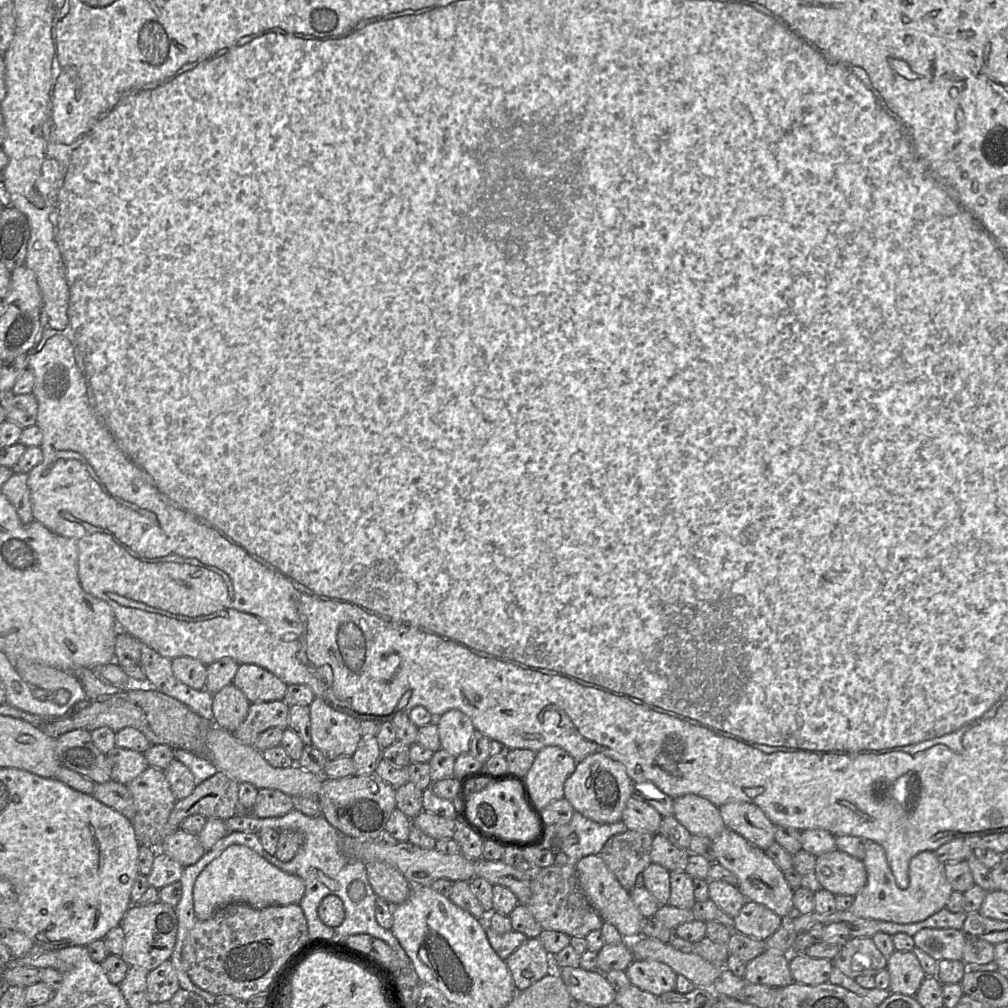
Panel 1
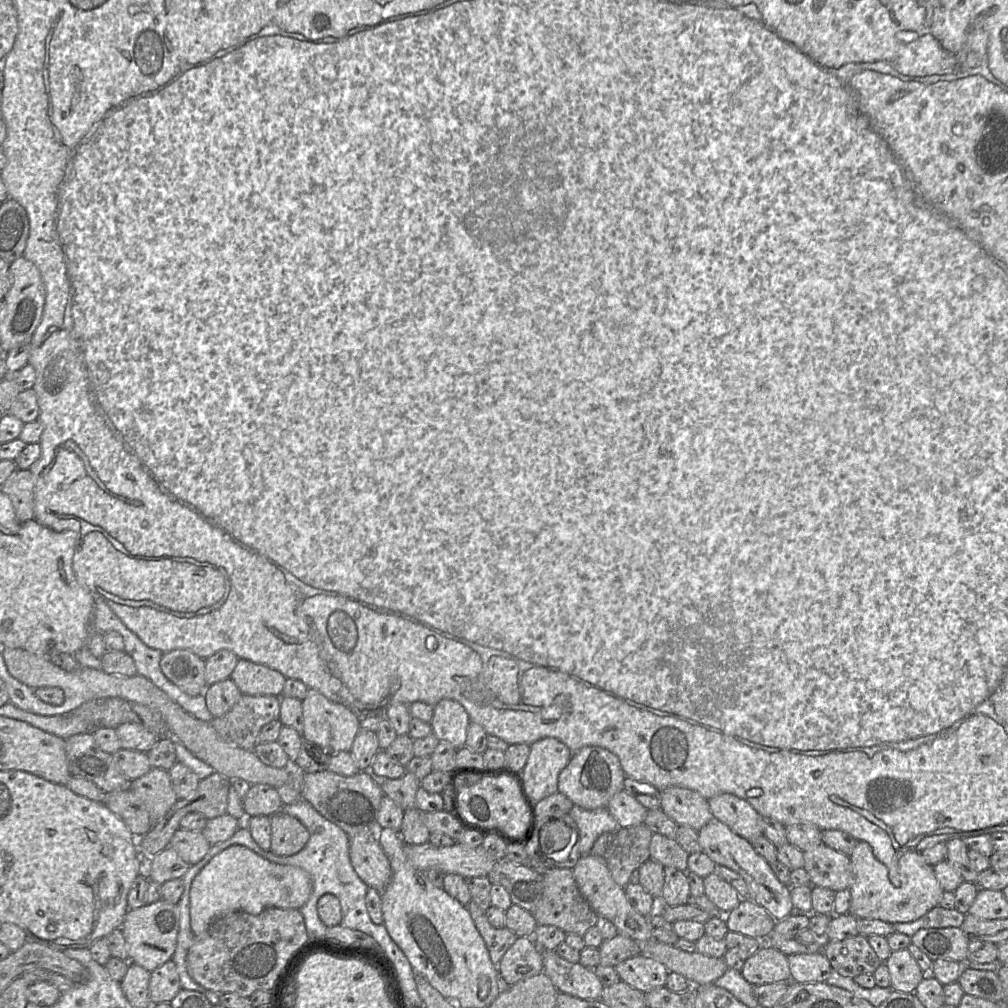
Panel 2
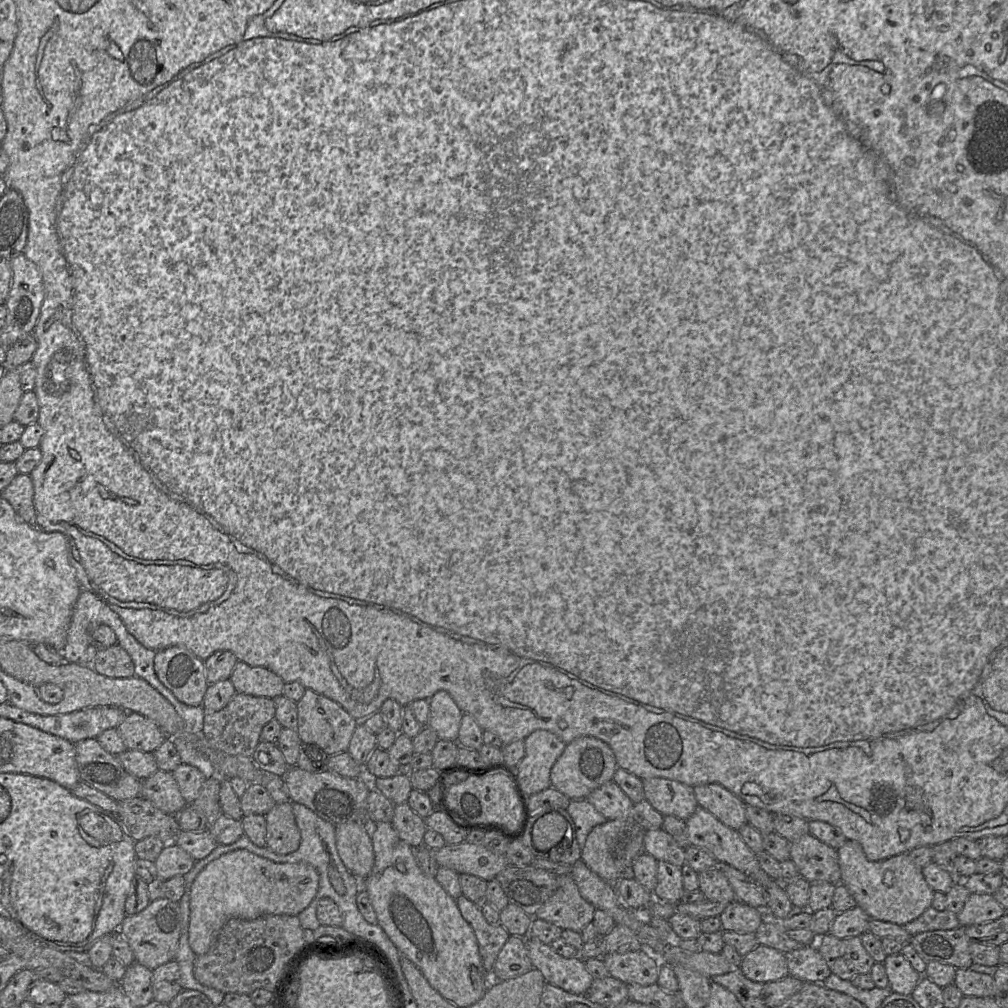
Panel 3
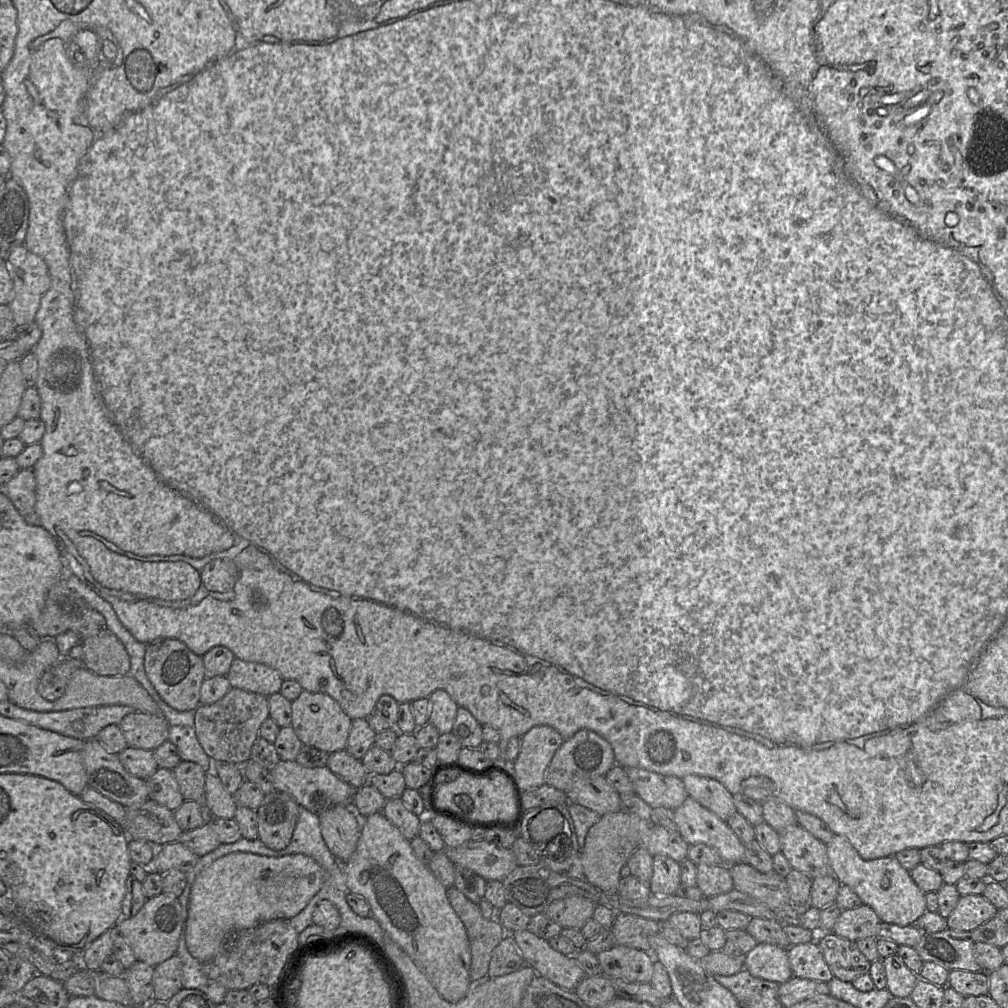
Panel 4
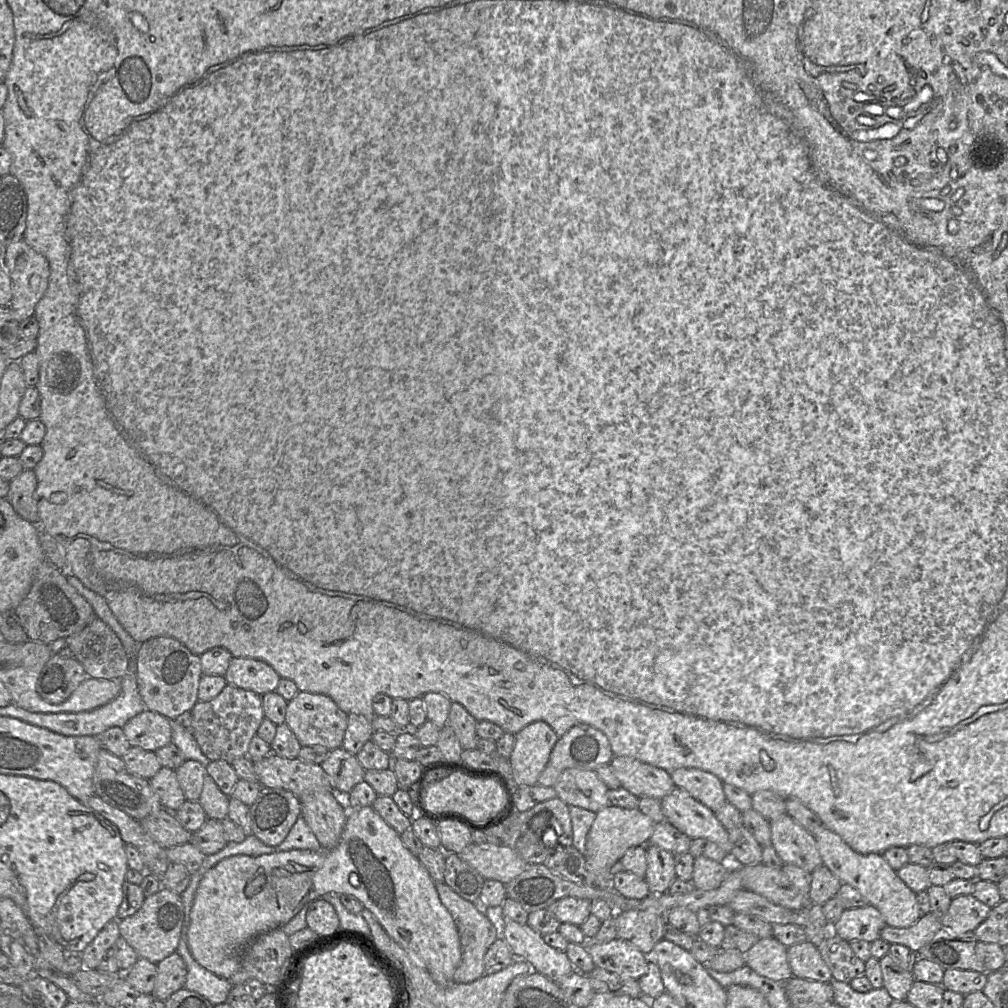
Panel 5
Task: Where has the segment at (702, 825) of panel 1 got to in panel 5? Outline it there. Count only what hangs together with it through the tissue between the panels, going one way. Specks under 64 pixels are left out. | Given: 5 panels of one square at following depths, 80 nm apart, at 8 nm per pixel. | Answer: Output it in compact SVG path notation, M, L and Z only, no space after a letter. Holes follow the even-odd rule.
M614 756L609 765L621 787L637 797L661 800L676 786L668 771L627 756Z

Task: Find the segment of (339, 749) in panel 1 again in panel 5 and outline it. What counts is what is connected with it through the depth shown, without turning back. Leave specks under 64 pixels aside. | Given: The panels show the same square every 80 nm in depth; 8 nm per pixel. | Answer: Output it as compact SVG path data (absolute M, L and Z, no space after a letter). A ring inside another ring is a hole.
M299 691L288 701L284 723L295 734L301 746L322 746L334 750L342 746L348 725L348 714L327 695Z

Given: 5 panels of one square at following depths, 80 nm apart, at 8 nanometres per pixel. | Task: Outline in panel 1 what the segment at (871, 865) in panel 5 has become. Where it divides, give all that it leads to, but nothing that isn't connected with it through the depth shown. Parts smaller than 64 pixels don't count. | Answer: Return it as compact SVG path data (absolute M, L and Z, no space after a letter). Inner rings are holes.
M868 842L866 854L862 860L866 872L866 885L854 896L852 906L844 911L831 914L812 912L800 915L792 920L798 932L804 932L810 924L817 922L828 924L833 921L851 922L856 919L873 919L898 924L912 924L924 921L944 909L953 892L945 874L945 863L941 862L934 851L924 851L915 855L909 863L909 886L901 889L896 884L887 861L884 849L875 842Z

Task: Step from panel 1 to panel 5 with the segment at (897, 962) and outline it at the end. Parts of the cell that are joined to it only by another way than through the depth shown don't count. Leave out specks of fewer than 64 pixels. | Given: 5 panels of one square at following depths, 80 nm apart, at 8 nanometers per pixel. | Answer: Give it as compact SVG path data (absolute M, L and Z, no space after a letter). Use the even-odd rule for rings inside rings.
M885 955L880 960L883 978L883 988L887 990L893 1000L906 1000L907 994L915 981L911 970L899 966L891 955Z

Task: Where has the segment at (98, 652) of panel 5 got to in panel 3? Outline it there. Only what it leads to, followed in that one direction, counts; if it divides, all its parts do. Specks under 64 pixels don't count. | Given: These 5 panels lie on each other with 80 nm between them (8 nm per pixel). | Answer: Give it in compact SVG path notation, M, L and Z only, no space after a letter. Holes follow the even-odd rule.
M119 644L98 647L91 667L97 673L112 678L129 678L135 675L130 655Z

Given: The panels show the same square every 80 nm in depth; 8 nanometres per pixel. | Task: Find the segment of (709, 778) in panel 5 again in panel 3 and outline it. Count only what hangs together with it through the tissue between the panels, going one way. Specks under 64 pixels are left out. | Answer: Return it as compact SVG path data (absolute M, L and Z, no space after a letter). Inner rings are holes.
M717 783L693 787L698 805L726 826L738 830L747 823L746 804L730 790Z

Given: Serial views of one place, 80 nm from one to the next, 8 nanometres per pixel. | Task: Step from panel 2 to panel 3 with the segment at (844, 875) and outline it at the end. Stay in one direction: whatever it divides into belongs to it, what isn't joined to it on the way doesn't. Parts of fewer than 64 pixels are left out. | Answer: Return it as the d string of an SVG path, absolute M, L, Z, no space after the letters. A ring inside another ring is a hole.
M810 833L790 842L790 859L799 875L810 883L825 881L841 883L841 870L837 849L818 840Z

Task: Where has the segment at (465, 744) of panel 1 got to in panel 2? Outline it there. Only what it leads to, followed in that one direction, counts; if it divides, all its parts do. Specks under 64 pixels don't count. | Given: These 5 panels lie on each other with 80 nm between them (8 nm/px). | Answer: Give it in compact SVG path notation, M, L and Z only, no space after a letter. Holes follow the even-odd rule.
M442 699L433 706L430 722L439 741L447 741L456 749L465 746L470 718L463 706L452 699Z

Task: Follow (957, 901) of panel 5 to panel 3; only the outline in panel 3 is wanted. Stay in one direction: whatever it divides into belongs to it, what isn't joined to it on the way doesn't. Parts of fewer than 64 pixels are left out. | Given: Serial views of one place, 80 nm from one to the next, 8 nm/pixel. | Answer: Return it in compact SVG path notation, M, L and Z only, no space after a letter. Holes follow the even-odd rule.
M971 893L963 909L957 914L959 927L987 923L1000 918L1006 912L993 895Z

